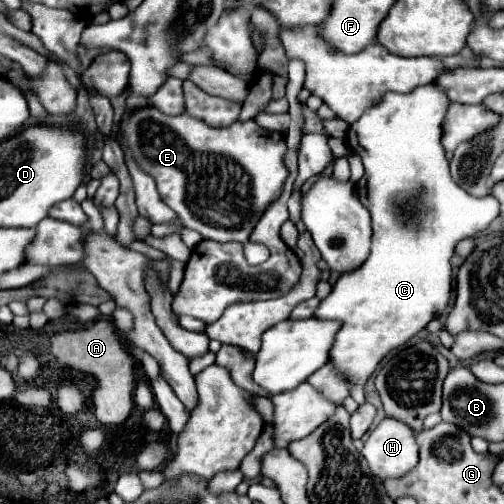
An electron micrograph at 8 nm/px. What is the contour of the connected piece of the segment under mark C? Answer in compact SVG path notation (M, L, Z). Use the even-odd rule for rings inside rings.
M436 83L422 85L406 95L388 91L378 103L368 107L356 123L350 125L346 135L348 147L362 157L366 169L356 187L360 191L362 203L372 213L372 251L362 267L340 275L332 293L320 303L314 315L318 319L336 319L342 323L342 329L336 333L336 341L330 349L330 359L334 359L334 367L352 383L352 397L358 405L364 403L366 379L382 361L382 357L410 341L432 319L448 309L452 301L450 259L454 255L456 243L486 231L488 225L498 217L496 199L490 195L472 197L450 177L444 147L440 143L448 105L448 95L438 89Z

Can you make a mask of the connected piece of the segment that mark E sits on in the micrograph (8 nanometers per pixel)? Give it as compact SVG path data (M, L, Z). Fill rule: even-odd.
M146 107L130 115L128 121L122 123L122 131L136 163L156 179L162 201L176 211L184 227L198 231L202 239L212 239L218 243L248 241L254 225L258 223L266 207L280 195L282 183L288 177L284 165L284 135L266 131L256 121L236 121L230 127L210 127L202 123L202 119L194 119L190 115L170 117L162 111L156 111L156 107Z

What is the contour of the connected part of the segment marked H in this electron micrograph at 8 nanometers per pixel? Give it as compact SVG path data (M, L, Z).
M386 417L368 435L362 455L378 479L402 477L418 465L416 433L408 425Z

